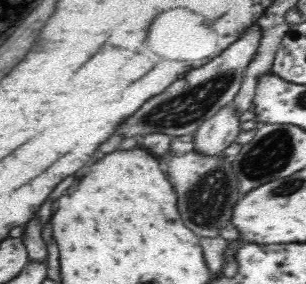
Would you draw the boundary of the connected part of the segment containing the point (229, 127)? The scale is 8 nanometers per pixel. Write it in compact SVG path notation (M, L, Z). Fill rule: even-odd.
M230 103L195 131L194 148L204 154L220 154L240 135L241 112Z

